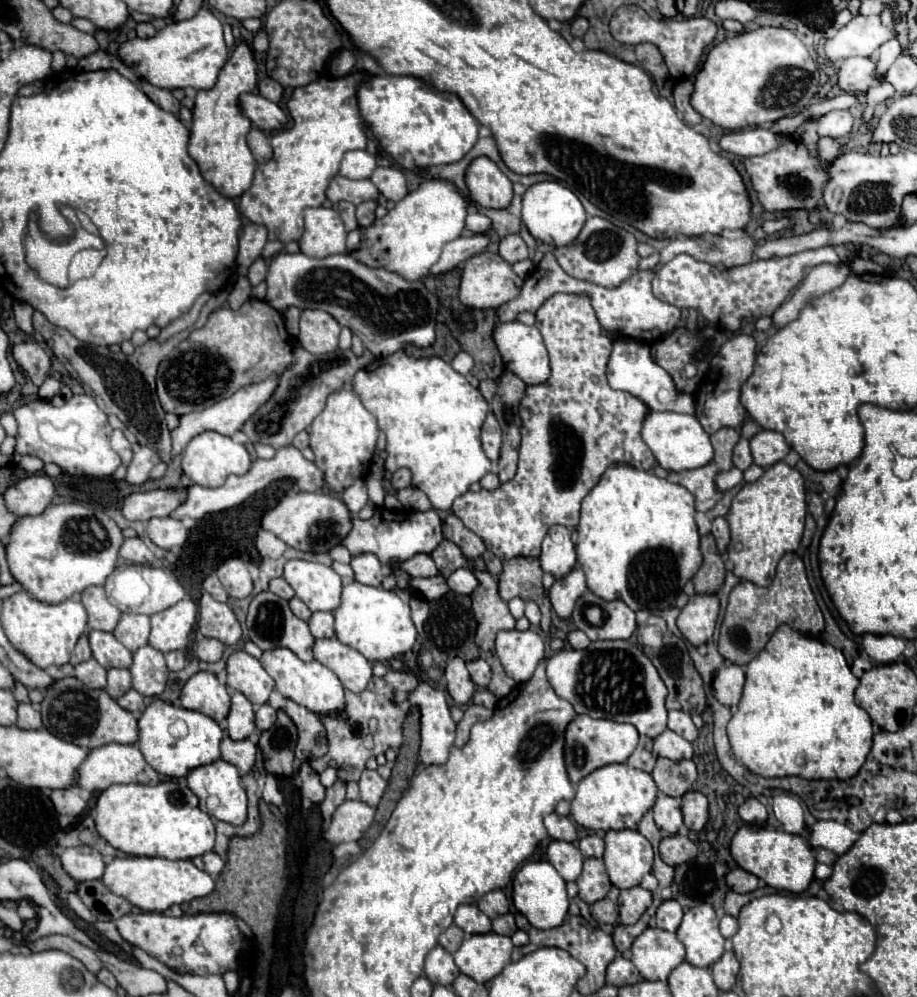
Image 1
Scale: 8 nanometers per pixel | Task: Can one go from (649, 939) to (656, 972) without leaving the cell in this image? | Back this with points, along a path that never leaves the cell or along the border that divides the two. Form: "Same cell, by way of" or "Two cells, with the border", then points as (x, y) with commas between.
Same cell, by way of (658, 956)

